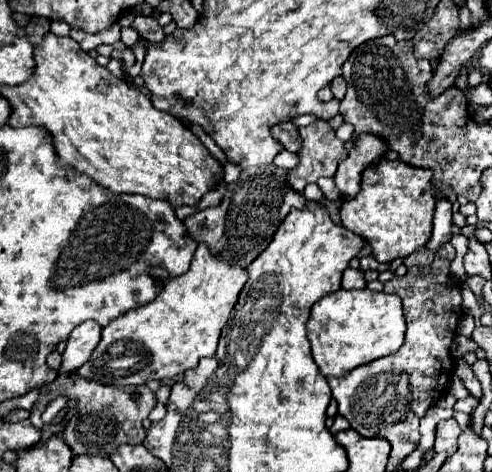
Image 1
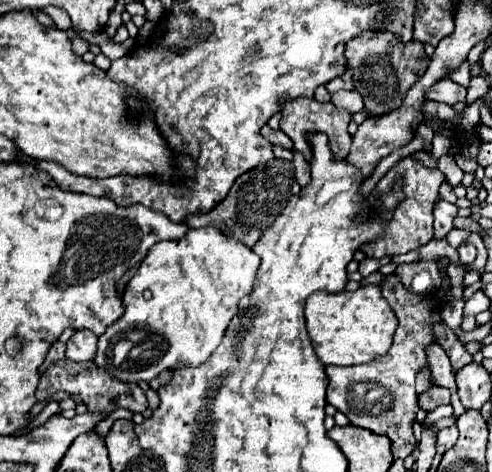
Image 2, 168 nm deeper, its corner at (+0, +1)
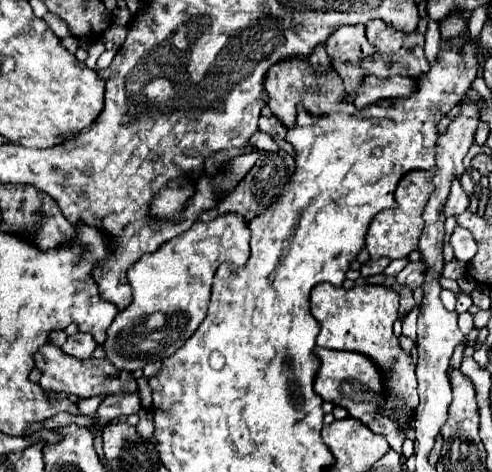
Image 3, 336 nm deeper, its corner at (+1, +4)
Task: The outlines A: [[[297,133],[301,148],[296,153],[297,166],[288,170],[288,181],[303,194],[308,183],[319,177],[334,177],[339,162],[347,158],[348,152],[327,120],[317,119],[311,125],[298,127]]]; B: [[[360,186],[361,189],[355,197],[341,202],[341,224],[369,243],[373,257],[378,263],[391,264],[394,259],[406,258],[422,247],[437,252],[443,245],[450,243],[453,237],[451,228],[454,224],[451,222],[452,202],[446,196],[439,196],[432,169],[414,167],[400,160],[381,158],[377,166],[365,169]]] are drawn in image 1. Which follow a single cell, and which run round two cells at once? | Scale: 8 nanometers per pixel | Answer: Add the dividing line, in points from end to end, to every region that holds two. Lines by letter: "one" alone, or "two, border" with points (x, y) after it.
A: one
B: two, border (440, 196), (434, 206), (431, 220), (431, 235), (425, 245), (426, 247)

